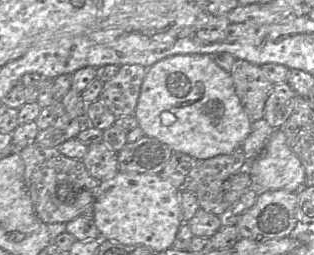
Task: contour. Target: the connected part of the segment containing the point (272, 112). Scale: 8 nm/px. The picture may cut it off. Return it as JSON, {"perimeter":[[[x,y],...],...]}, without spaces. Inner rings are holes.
{"perimeter":[[[287,82],[273,85],[265,103],[263,118],[274,129],[281,128],[292,114],[296,95]]]}

